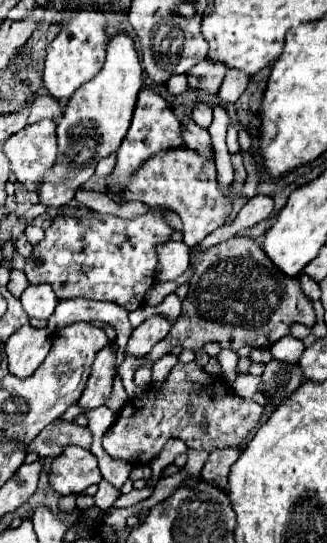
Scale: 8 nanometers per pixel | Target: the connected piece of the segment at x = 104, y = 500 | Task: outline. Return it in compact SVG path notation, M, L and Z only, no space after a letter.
M102 479L94 499L97 506L104 506L104 511L109 511L120 495L121 491L118 492L108 481Z

